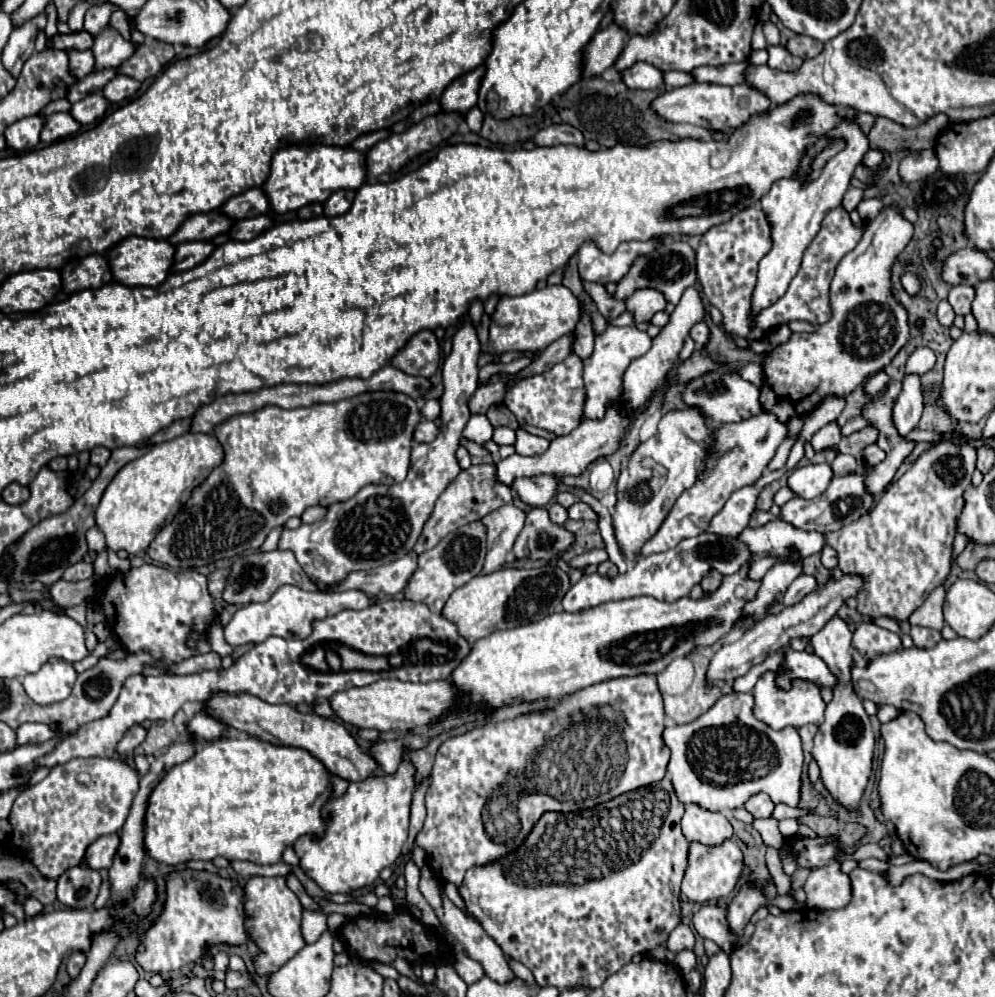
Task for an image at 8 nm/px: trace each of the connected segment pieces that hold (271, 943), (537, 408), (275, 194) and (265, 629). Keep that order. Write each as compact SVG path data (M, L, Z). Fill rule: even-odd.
M253 876L247 880L245 888L245 928L249 932L249 938L255 942L259 952L253 956L253 966L257 976L269 976L285 964L285 960L291 960L303 946L305 940L301 936L301 912L303 906L299 898L287 888L283 876L265 878L265 876Z
M573 354L563 362L555 364L551 370L521 378L517 374L499 372L501 382L505 382L505 398L503 406L507 406L517 422L543 428L553 432L555 436L565 436L583 420L583 404L585 404L585 386L583 386L583 360Z
M287 146L273 154L269 178L263 192L269 206L277 214L299 210L301 206L319 202L323 204L337 190L357 190L365 182L365 168L361 168L363 152L337 146Z
M281 586L271 600L261 604L249 604L239 608L229 624L225 626L225 642L229 646L245 646L245 644L261 644L269 636L281 636L285 640L291 638L307 638L313 630L313 620L323 620L329 616L335 616L343 610L357 610L367 608L373 604L373 600L359 592L359 590L347 590L347 592L307 592L297 586Z

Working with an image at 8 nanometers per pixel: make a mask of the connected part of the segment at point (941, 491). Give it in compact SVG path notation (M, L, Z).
M941 442L923 452L911 468L877 500L877 504L837 532L827 532L827 544L837 552L839 568L843 574L859 576L863 580L857 592L857 612L869 618L893 618L897 622L909 620L909 616L925 602L925 598L941 584L945 584L951 572L953 538L957 534L957 518L965 506L963 492L971 484L971 476L977 462L977 448L969 444Z

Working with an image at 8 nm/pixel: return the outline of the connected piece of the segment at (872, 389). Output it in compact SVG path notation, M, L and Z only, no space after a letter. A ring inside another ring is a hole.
M877 372L875 376L871 376L865 382L865 390L869 392L869 396L875 396L877 392L881 392L885 388L885 382L889 382L889 376L885 372Z

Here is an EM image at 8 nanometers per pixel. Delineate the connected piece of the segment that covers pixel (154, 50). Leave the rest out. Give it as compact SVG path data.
M147 38L145 44L135 48L131 58L127 58L121 66L117 66L117 74L125 74L135 80L145 80L157 76L173 58L175 50L171 44Z

